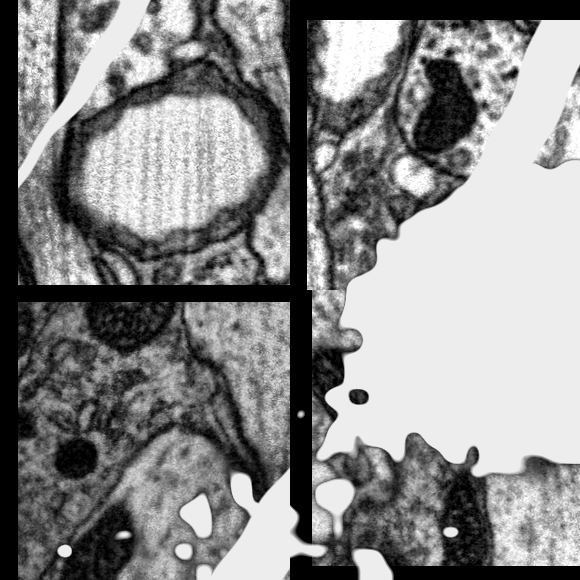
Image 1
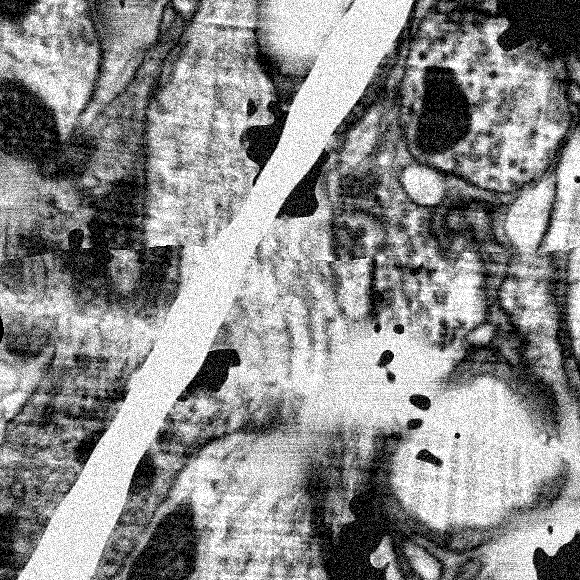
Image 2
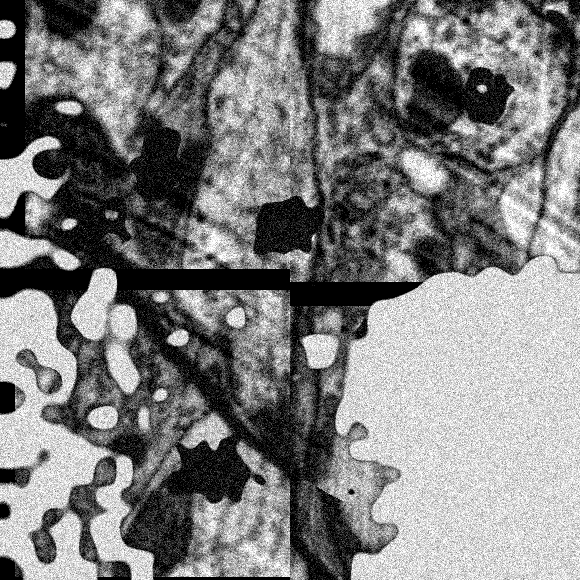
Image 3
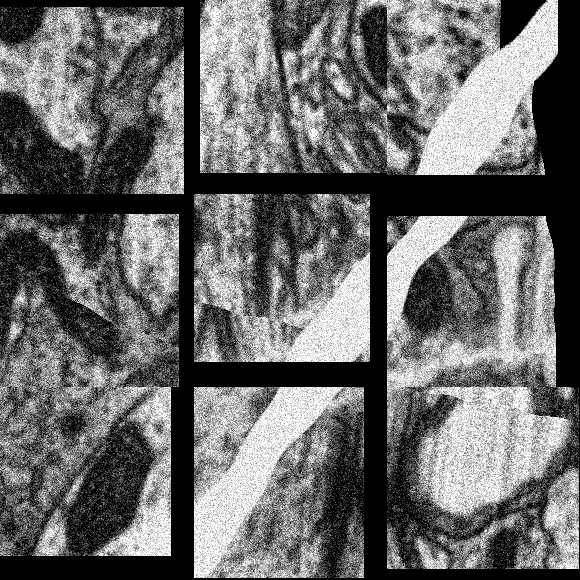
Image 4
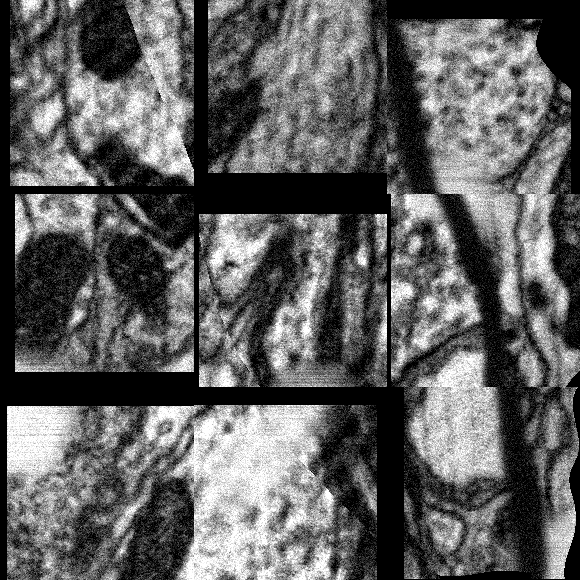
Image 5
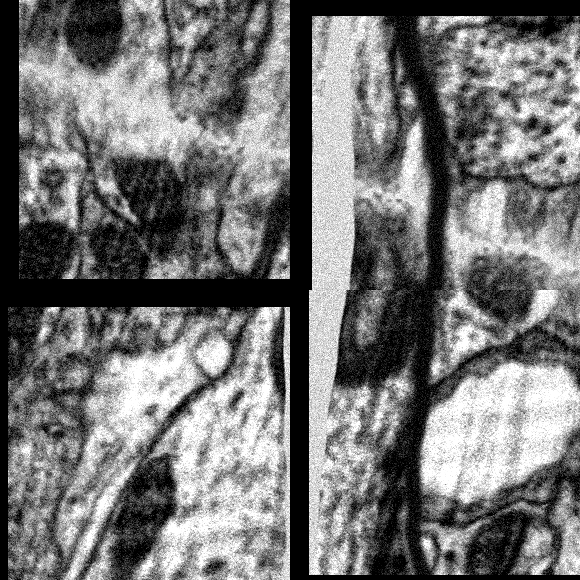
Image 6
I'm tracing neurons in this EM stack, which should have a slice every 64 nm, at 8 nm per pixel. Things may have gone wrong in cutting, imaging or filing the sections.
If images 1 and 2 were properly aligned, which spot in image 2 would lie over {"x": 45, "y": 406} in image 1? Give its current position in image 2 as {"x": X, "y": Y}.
{"x": 71, "y": 403}

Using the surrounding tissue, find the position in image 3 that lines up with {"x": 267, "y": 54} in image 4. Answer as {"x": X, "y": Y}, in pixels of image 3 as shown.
{"x": 301, "y": 92}

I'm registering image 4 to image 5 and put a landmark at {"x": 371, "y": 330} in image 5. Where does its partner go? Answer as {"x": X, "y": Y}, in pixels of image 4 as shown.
{"x": 298, "y": 289}

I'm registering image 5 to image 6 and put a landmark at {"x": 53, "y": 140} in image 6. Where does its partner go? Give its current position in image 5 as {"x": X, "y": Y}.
{"x": 56, "y": 157}

